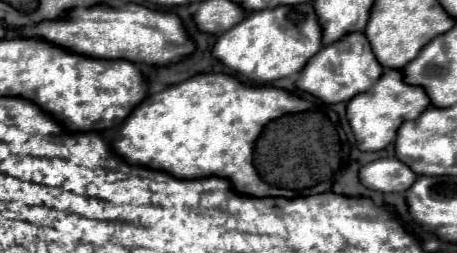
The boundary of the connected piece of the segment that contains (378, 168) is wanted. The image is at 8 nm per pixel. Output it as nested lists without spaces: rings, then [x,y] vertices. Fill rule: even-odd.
[[[385,157],[361,167],[359,179],[363,185],[383,193],[403,193],[411,187],[411,183],[415,183],[417,173],[413,173],[397,157]]]

